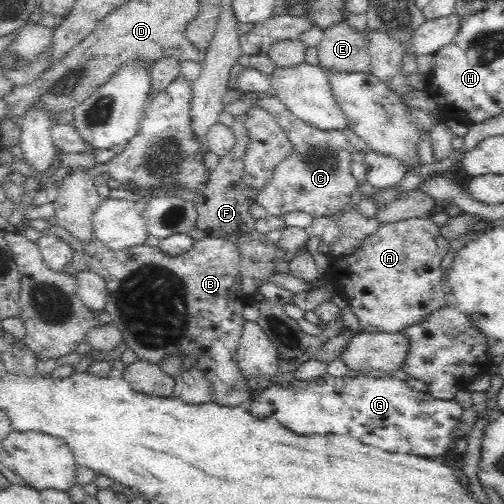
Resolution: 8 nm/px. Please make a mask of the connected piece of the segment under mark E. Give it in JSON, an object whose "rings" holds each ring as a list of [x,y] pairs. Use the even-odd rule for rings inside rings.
{"rings":[[[338,21],[334,25],[330,25],[328,29],[323,30],[323,36],[321,42],[316,46],[317,56],[319,59],[319,67],[324,71],[336,71],[336,72],[363,72],[370,73],[372,70],[372,60],[368,55],[367,39],[365,32],[357,32],[348,27],[343,21]]]}

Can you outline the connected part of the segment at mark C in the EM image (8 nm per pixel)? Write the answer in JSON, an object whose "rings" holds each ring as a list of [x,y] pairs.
{"rings":[[[263,94],[263,96],[256,97],[253,106],[268,111],[284,130],[295,148],[292,154],[275,168],[272,178],[264,185],[264,188],[257,191],[255,202],[264,206],[267,215],[272,217],[282,217],[284,214],[295,210],[303,210],[313,217],[335,217],[342,208],[346,207],[346,204],[350,201],[350,196],[352,196],[352,190],[358,186],[349,169],[350,156],[355,150],[350,144],[349,138],[342,131],[322,131],[304,123],[296,118],[276,95]]]}

